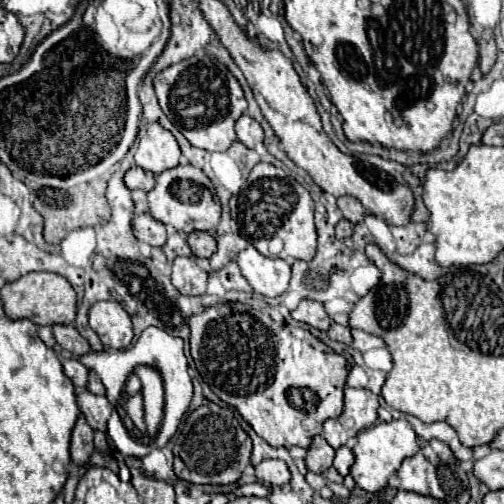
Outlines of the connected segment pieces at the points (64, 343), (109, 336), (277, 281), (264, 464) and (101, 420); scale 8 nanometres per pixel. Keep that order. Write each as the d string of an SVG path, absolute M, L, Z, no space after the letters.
M56 324L52 330L54 330L54 338L56 338L56 342L58 342L64 350L72 352L76 358L90 352L90 344L88 344L88 340L82 338L80 332L78 332L74 326L70 326L70 324L68 324L68 326L64 326L64 324Z
M96 302L88 312L88 324L108 350L120 350L132 342L134 334L130 316L118 302Z
M248 246L236 256L236 262L254 292L266 298L286 292L290 282L290 264L286 260L262 256L254 246Z
M262 460L256 466L256 478L270 486L284 486L290 482L290 470L282 460Z
M82 390L78 392L78 406L92 430L106 432L106 422L114 410L114 406L106 400L106 396L96 396L88 390Z

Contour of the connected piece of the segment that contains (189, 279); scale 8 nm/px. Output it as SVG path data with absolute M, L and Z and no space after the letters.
M176 258L172 264L172 284L186 296L206 294L208 272L202 270L194 258Z

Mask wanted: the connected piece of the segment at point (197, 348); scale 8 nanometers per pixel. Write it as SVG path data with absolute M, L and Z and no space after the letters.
M230 304L206 308L188 320L190 324L190 354L204 382L228 406L238 410L242 418L270 446L300 446L310 448L312 438L322 434L322 424L328 418L338 418L344 404L344 386L348 376L348 360L336 354L308 330L292 324L278 324L272 318L256 318L248 312L238 312Z

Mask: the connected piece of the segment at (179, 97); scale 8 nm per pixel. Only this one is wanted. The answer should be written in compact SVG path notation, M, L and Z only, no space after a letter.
M192 56L162 70L154 80L160 108L186 140L204 150L228 150L236 140L234 124L246 110L246 98L234 74L214 56Z

